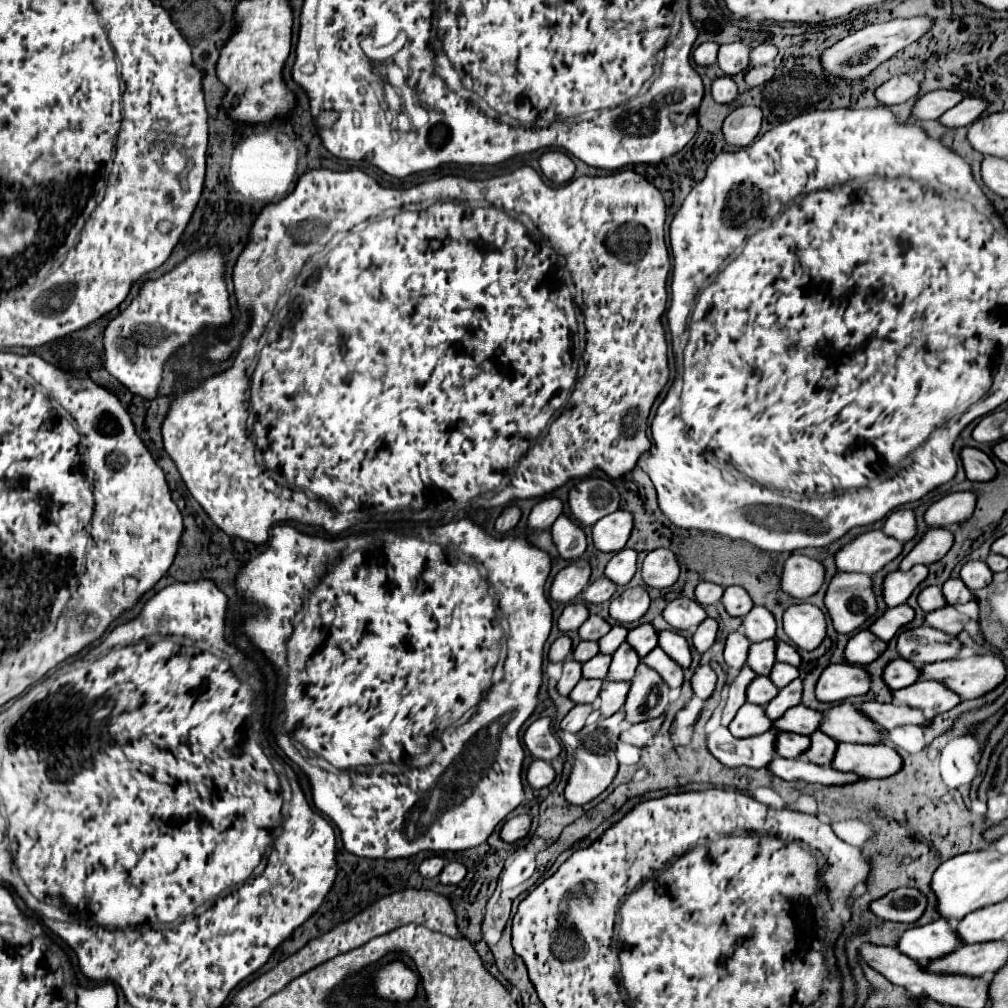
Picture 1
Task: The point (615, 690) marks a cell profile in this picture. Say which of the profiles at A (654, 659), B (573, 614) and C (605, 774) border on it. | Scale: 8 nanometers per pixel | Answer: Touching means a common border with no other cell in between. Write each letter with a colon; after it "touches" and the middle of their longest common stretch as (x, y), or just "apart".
A: apart
B: apart
C: touches (612, 714)

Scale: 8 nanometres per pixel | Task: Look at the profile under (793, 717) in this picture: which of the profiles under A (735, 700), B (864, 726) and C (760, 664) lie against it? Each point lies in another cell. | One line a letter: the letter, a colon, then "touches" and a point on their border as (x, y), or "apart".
A: apart
B: touches (823, 722)
C: apart

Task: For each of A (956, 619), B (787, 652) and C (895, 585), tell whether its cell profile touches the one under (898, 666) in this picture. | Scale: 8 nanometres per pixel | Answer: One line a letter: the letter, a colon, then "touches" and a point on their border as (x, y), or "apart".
A: apart
B: apart
C: apart

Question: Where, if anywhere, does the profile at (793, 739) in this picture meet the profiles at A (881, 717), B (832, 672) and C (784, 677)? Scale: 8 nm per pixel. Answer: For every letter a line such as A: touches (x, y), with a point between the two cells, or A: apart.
A: apart
B: apart
C: apart

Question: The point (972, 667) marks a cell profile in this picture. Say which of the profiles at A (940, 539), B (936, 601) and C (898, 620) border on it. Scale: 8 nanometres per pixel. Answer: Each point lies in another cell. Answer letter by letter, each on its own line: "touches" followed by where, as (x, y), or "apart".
A: apart
B: apart
C: apart

